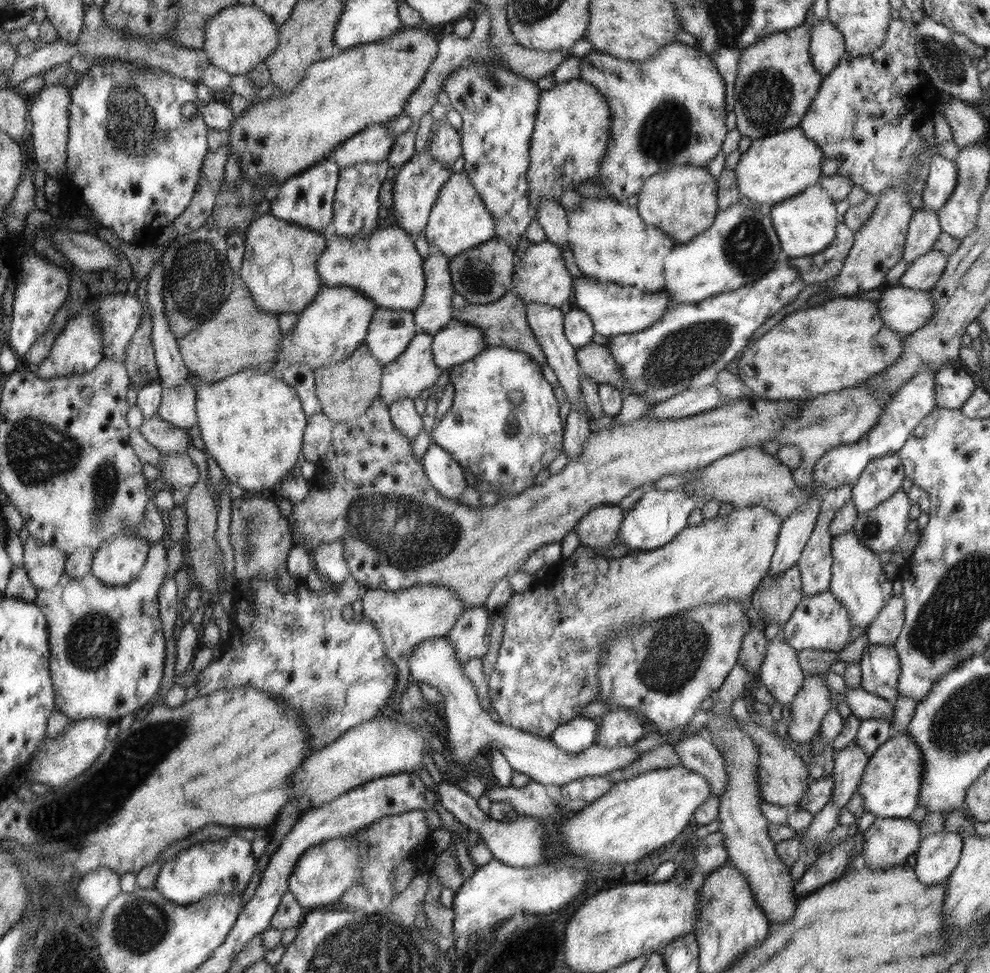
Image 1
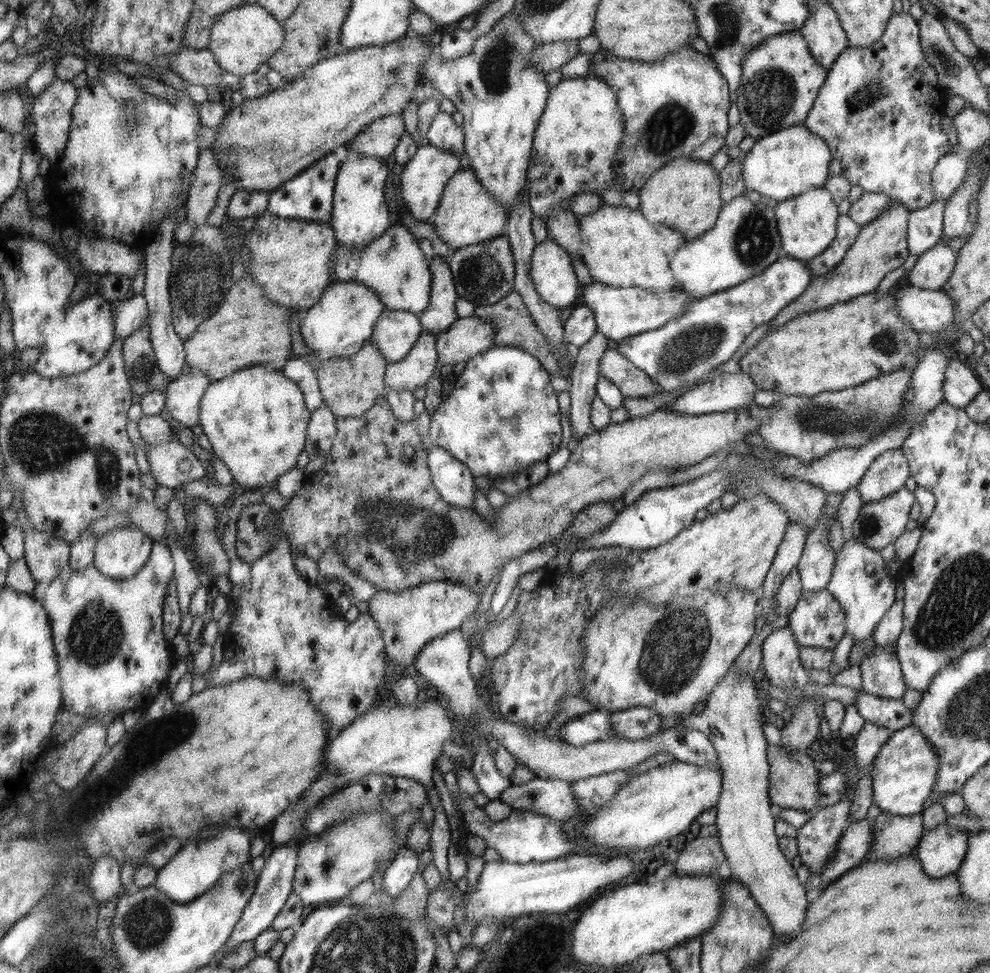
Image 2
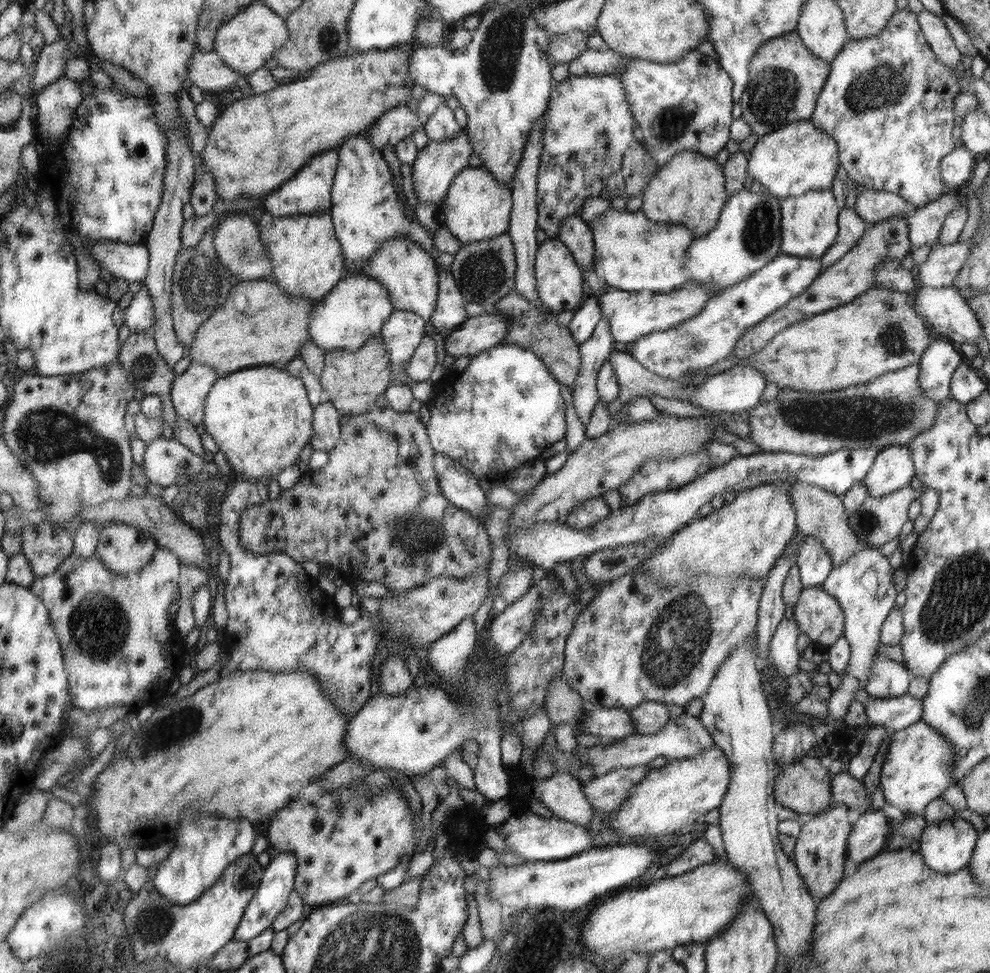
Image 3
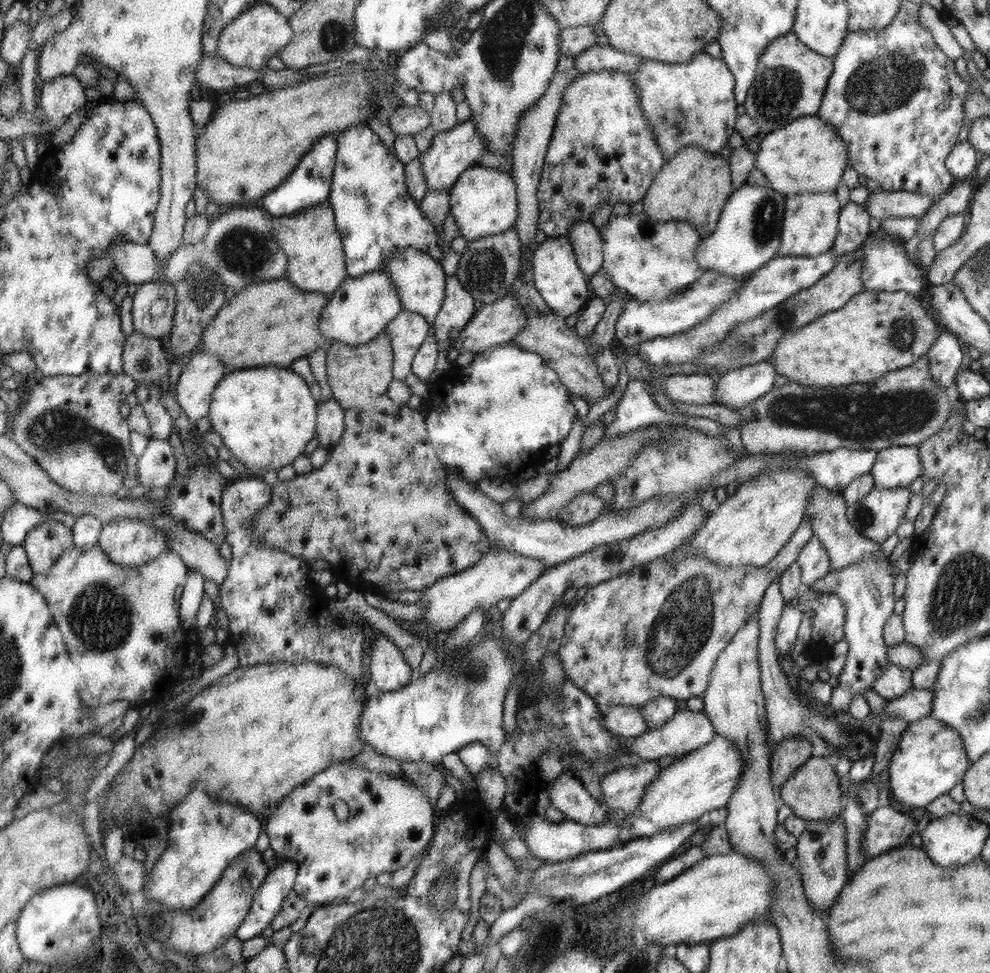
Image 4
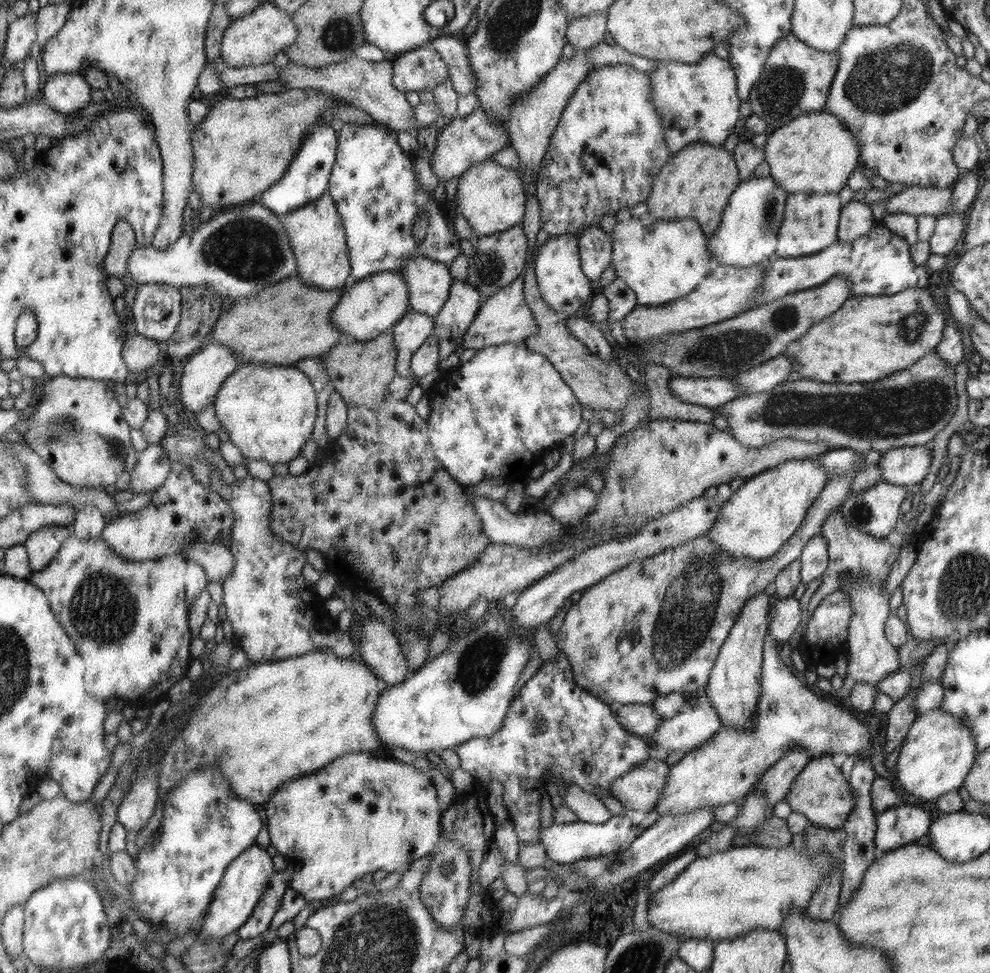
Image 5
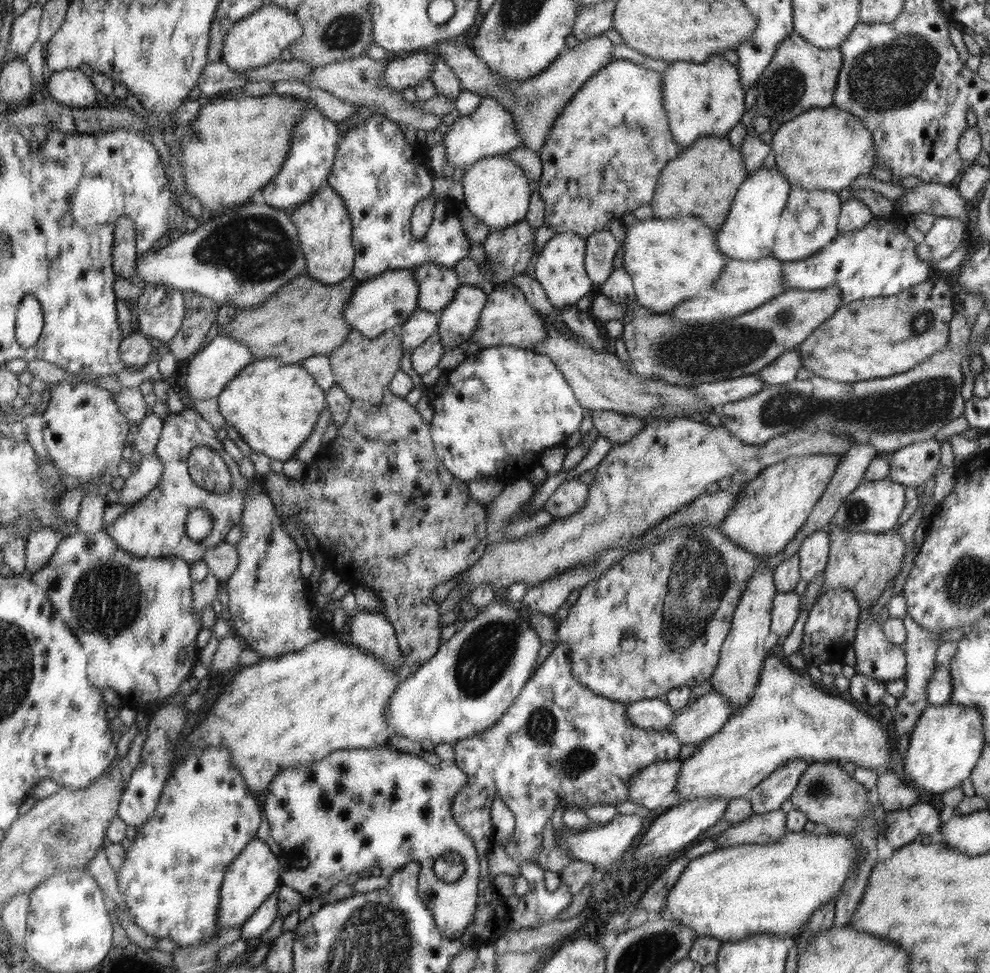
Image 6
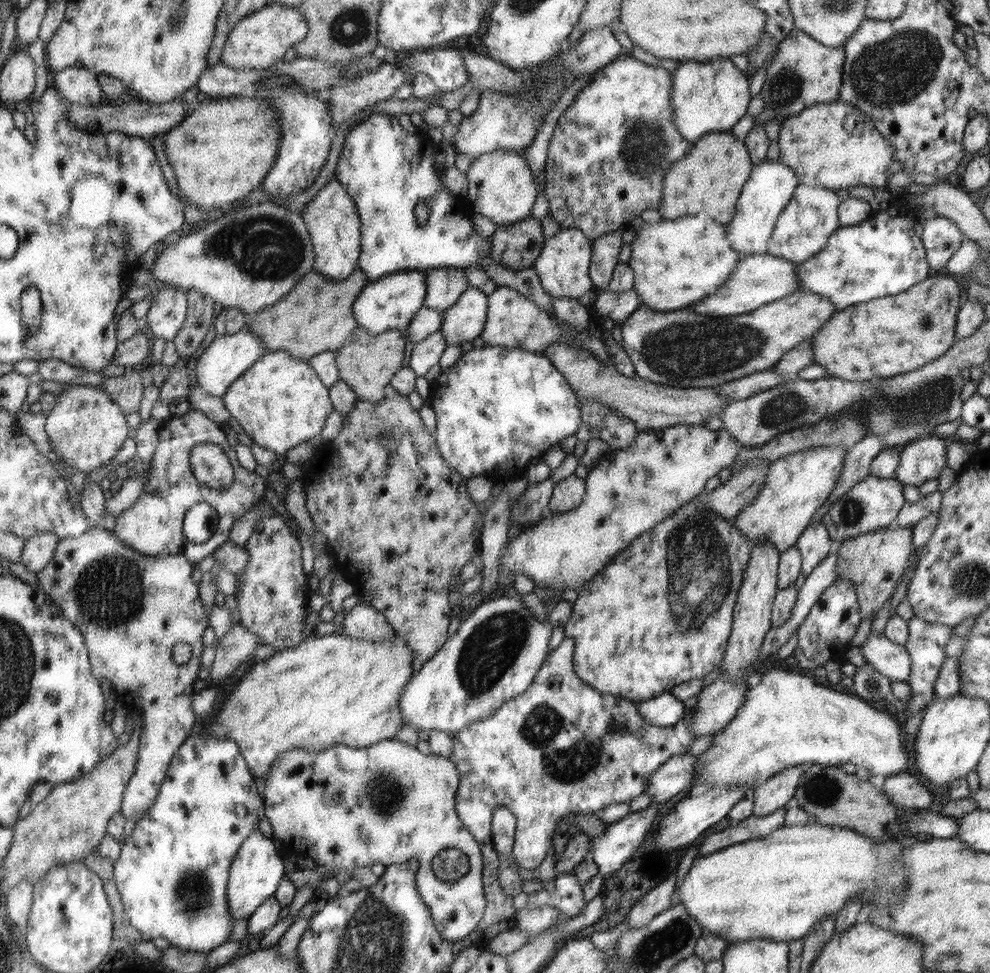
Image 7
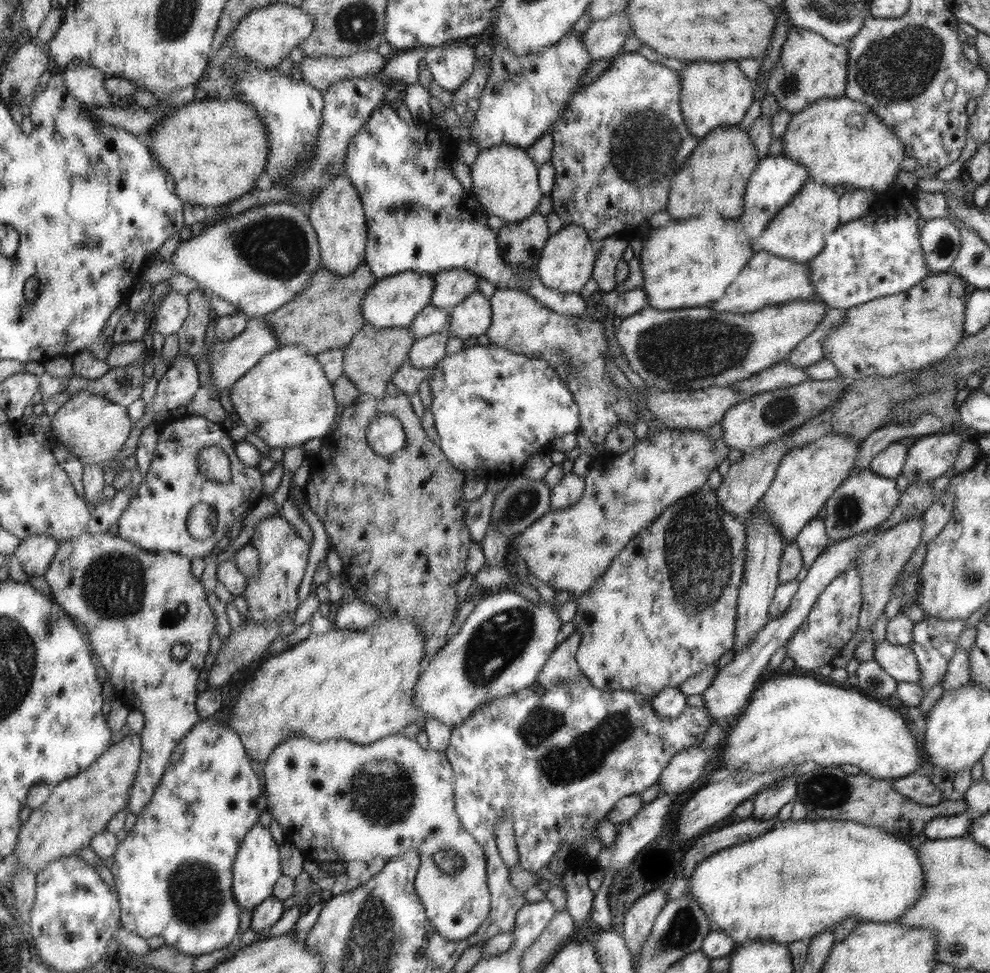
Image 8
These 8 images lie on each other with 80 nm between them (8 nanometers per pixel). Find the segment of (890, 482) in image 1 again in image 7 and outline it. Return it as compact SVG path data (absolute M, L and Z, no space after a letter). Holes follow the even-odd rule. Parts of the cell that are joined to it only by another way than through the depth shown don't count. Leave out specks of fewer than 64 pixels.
M933 436L922 437L900 448L895 480L902 485L920 487L938 478L946 466L946 444L952 438Z

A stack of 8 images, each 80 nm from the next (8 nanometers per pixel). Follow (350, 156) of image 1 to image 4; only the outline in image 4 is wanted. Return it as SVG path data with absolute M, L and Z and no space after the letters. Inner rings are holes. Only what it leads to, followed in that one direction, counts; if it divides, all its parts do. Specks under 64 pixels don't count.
M402 105L389 116L387 124L394 136L413 136L431 126L429 112L420 105Z

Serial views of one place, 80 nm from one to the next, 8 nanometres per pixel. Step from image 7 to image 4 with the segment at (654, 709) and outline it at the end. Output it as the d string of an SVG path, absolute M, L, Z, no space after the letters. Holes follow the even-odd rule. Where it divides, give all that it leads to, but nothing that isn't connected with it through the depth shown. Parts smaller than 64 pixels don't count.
M604 705L601 710L604 727L619 738L630 739L649 730L646 721L644 721L644 715L642 715L642 708L625 705Z

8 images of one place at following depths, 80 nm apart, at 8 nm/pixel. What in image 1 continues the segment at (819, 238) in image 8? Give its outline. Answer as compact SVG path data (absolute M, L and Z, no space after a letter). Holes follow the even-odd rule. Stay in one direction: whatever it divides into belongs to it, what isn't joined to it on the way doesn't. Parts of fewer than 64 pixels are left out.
M819 184L809 186L804 192L786 201L773 204L768 209L780 247L792 258L794 256L810 257L811 254L828 249L834 241L838 224L843 221L843 217L836 210L836 202Z

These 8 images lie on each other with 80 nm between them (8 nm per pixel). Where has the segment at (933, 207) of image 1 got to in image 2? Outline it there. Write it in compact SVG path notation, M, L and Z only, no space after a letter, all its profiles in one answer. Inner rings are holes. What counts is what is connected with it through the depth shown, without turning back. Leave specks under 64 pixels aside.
M954 151L938 159L932 171L934 201L950 199L962 184L968 168L967 155Z

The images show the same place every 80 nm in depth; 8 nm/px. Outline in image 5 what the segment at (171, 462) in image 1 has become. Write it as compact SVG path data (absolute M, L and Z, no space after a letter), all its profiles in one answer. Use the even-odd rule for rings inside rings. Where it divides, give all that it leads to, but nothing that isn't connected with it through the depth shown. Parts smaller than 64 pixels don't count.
M160 444L148 445L138 454L136 465L130 472L131 488L135 494L154 492L168 479L171 458Z

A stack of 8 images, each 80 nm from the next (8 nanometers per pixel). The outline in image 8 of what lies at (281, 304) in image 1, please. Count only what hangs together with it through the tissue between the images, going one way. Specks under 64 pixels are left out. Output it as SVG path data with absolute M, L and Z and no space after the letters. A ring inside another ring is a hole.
M344 172L334 181L330 181L320 192L319 197L307 207L306 212L311 218L312 227L318 234L320 248L322 248L322 269L342 277L355 273L366 260L369 223L363 200L360 199L358 190L347 177L347 173Z

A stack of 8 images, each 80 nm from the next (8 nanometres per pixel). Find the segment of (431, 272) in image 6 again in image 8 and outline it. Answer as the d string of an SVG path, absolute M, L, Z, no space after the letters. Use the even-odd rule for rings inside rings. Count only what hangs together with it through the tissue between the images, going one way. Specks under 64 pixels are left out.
M454 269L434 274L432 279L436 280L436 283L431 305L439 307L440 310L451 310L478 290L481 278L471 271Z

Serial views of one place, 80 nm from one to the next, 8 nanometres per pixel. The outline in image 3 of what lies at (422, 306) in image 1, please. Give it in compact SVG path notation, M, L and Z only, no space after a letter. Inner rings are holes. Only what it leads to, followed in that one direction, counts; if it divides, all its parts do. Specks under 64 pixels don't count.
M440 268L439 296L435 312L428 320L430 332L442 339L455 330L467 319L464 312L463 291L456 286L457 280L449 270Z

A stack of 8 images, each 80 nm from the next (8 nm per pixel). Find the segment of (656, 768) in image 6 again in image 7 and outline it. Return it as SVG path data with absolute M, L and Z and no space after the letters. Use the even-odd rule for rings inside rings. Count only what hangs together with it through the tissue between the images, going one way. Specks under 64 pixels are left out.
M688 753L670 758L650 775L643 793L650 795L651 804L672 800L684 788L690 787L693 770L699 762L699 759Z

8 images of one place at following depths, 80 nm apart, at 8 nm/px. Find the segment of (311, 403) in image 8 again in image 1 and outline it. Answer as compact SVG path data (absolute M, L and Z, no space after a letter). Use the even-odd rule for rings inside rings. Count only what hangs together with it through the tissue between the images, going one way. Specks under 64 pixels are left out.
M243 370L218 382L195 384L200 438L204 441L204 451L218 463L230 485L237 485L248 493L273 488L286 472L290 472L300 460L302 434L305 433L306 412L298 394L282 377L272 376L264 371Z

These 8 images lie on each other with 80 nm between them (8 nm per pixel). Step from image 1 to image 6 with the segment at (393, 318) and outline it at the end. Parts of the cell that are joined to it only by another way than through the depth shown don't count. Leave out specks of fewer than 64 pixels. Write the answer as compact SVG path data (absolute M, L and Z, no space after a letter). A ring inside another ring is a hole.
M417 308L408 321L394 329L395 334L403 340L404 353L419 349L428 338L432 337L432 334L437 333L440 313L441 311L432 312Z

